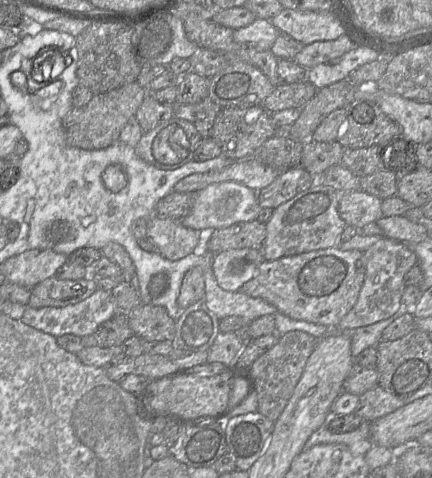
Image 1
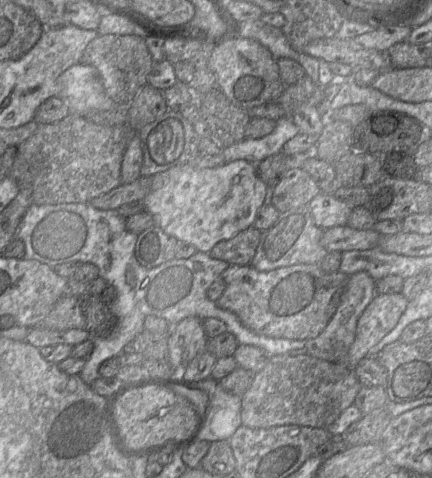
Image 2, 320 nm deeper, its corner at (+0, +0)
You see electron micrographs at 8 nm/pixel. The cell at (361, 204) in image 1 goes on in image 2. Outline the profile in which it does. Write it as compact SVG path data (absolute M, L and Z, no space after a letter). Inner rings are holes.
M319 193L308 204L314 223L323 230L347 225L354 207L332 194Z

